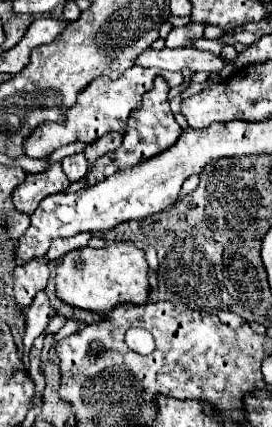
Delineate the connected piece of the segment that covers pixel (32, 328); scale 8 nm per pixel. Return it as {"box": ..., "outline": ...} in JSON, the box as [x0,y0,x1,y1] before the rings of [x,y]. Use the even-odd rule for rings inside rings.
{"box":[23,291,55,367],"outline":[[[39,291],[39,293],[35,295],[35,299],[33,299],[33,303],[31,303],[31,309],[27,309],[25,315],[27,315],[27,325],[25,325],[25,337],[23,337],[23,345],[25,345],[23,363],[25,363],[25,367],[27,367],[27,365],[29,365],[27,353],[29,353],[29,349],[31,349],[33,341],[35,341],[35,337],[39,337],[39,335],[45,331],[49,319],[55,315],[55,309],[51,307],[49,297],[47,297],[45,291]]]}

